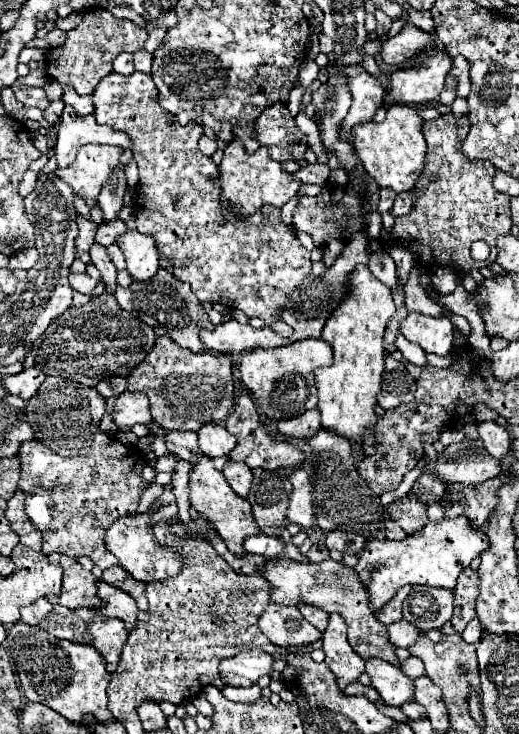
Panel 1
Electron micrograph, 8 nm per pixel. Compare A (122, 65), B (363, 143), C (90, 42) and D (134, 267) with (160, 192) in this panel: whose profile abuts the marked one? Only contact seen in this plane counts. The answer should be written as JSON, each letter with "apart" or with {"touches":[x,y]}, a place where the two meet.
{"A":{"touches":[123,74]},"B":"apart","C":{"touches":[99,82]},"D":{"touches":[154,242]}}

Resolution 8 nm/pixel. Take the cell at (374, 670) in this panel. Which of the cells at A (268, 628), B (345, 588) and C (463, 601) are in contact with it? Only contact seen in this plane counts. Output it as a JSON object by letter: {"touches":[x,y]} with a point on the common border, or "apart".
{"A":"apart","B":{"touches":[384,660]},"C":"apart"}

